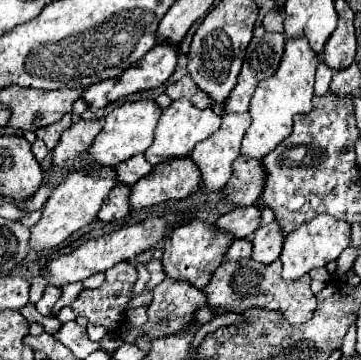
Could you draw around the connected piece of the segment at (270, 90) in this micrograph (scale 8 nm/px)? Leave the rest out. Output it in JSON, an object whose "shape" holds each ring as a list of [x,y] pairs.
{"shape":[[[287,39],[285,53],[281,59],[281,65],[277,73],[265,81],[259,83],[255,89],[255,95],[251,97],[251,125],[243,137],[241,155],[251,159],[261,159],[269,155],[283,139],[287,139],[293,131],[293,117],[297,113],[307,113],[313,109],[311,97],[313,97],[313,81],[315,81],[315,69],[321,63],[321,59],[311,51],[307,39]]]}

